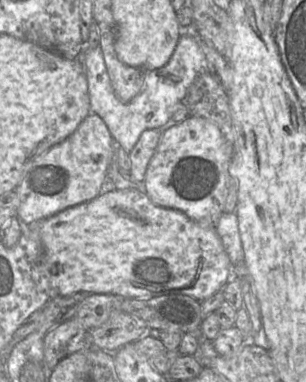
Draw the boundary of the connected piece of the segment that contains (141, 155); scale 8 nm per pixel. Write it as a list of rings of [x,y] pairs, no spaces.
[[[162,129],[144,130],[129,153],[131,160],[130,174],[137,183],[142,183],[145,179],[149,162],[156,151],[161,134]]]

